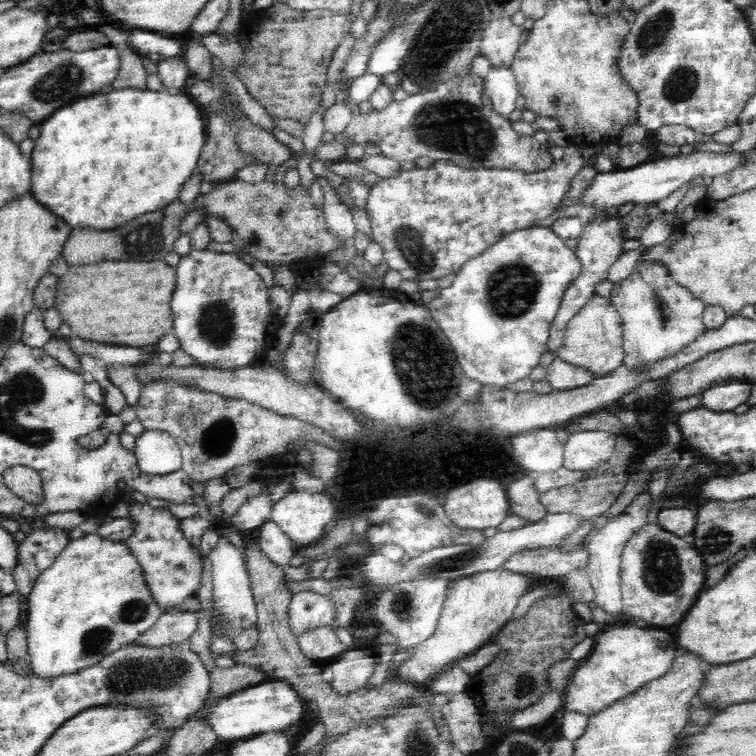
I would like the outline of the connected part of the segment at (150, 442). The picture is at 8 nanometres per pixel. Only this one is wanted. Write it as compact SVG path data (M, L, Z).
M145 429L136 437L133 451L142 472L160 475L181 470L181 448L167 432Z

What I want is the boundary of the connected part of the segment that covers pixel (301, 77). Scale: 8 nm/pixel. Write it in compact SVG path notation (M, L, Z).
M274 1L270 8L249 13L238 32L244 60L234 74L272 118L310 120L324 92L326 73L336 47L350 34L350 20L343 12L332 16L327 9L298 11Z

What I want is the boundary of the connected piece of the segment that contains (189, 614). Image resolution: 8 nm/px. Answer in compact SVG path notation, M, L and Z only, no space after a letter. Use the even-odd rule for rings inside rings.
M198 610L166 611L136 640L135 644L160 648L162 644L184 644L197 628Z

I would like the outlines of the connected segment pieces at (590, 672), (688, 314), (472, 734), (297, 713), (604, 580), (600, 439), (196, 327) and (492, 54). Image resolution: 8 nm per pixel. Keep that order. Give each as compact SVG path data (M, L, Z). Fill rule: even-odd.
M614 626L604 634L595 636L590 658L585 658L576 668L568 690L566 690L565 710L579 712L589 717L612 706L618 700L636 692L648 682L661 678L672 667L678 644L675 634L636 628L636 626Z
M638 262L634 272L611 289L611 303L623 321L623 365L638 368L648 362L678 354L705 332L702 312L705 304L678 284L664 265Z
M465 692L451 696L449 702L442 706L443 718L447 719L448 728L454 738L454 743L458 749L466 754L482 750L482 725L480 722L480 710L475 706L474 700Z
M266 680L258 686L241 689L230 693L229 696L221 697L220 701L212 704L214 710L210 712L206 723L222 743L227 744L271 731L285 733L290 726L296 726L302 720L306 722L307 704L287 681Z
M657 470L650 472L648 480L646 480L646 488L644 488L644 491L640 492L617 517L612 517L605 526L593 536L591 543L587 546L587 572L594 589L594 602L596 602L596 606L600 606L602 610L605 610L611 616L622 614L623 600L620 584L621 549L624 548L625 541L628 540L637 529L640 529L644 524L648 524L648 512L650 512L650 506L652 506L652 495L648 493L648 484L652 482L652 476L654 476L656 472Z
M600 429L572 432L564 445L564 466L570 471L591 472L615 452L617 435Z
M192 250L189 254L181 257L180 263L176 266L176 288L172 296L172 312L174 312L174 334L178 336L180 348L186 354L192 356L200 363L206 363L216 369L237 369L248 366L262 354L267 354L269 349L274 348L276 333L282 327L281 319L277 318L270 308L269 288L260 277L260 274L245 260L236 254L228 252L210 252L210 250Z
M510 16L494 17L485 28L479 54L488 58L491 68L500 64L511 68L522 34L523 27L516 26Z

